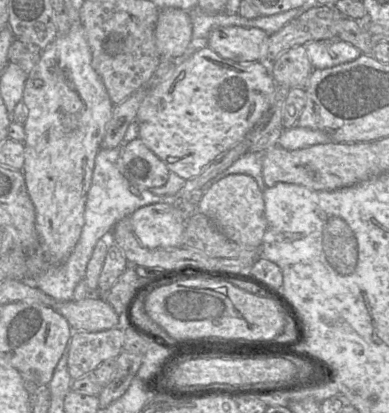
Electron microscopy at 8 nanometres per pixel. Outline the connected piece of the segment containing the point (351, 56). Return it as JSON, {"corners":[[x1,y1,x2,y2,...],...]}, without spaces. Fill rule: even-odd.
{"corners":[[339,38,311,41,304,45,314,69,331,68,357,59,362,52]]}

